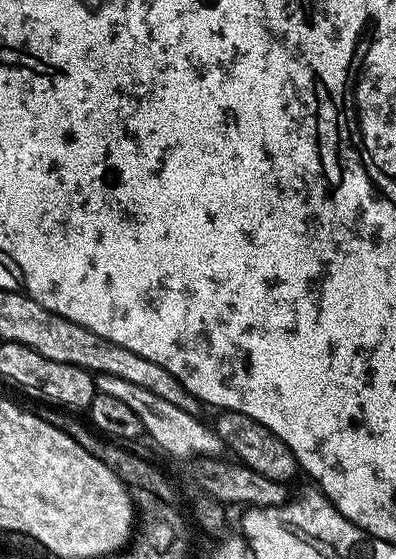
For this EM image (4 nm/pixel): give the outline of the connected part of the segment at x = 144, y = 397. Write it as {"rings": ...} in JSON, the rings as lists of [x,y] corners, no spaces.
{"rings":[[[97,375],[95,377],[96,391],[102,394],[111,394],[113,398],[119,398],[134,414],[138,414],[138,422],[142,422],[146,436],[149,436],[158,447],[164,452],[169,452],[172,456],[181,456],[182,459],[188,460],[191,456],[195,458],[216,458],[225,451],[224,444],[218,438],[215,427],[203,424],[199,415],[182,410],[174,406],[174,402],[166,402],[166,398],[158,398],[158,394],[150,394],[150,390],[142,390],[142,386],[134,386],[134,382],[126,382],[126,378],[114,378],[113,376]]]}

